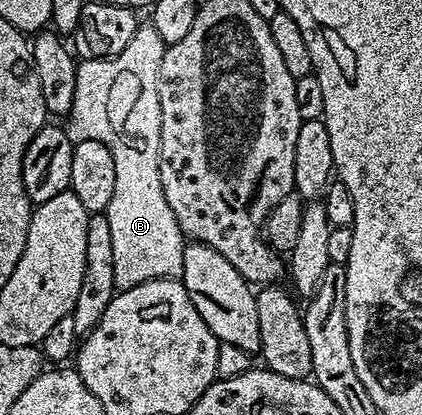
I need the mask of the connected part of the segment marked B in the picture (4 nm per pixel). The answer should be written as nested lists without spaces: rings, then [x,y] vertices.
[[[141,24],[138,25],[135,36],[131,36],[131,44],[127,44],[123,52],[119,52],[114,58],[87,58],[78,61],[73,76],[71,101],[68,103],[69,126],[67,125],[70,143],[99,140],[99,144],[107,144],[115,160],[115,196],[111,196],[103,213],[111,228],[111,256],[115,264],[113,284],[118,291],[130,290],[156,278],[182,277],[183,252],[187,239],[175,220],[175,212],[171,212],[171,204],[167,204],[167,196],[163,196],[163,184],[159,176],[161,109],[157,77],[165,47],[163,36],[155,32],[152,24]]]

